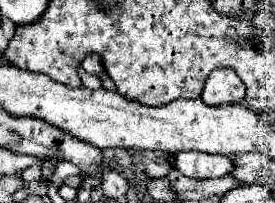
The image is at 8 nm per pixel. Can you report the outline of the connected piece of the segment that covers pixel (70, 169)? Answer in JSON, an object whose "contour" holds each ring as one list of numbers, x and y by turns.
{"contour":[[61,161,61,163,57,163,57,167,55,167,55,175,53,175,53,181,57,183,57,187,61,187,61,179,65,179,65,177,69,177,69,175,81,175,82,171,77,165,73,165,73,163,69,163,69,161]]}

